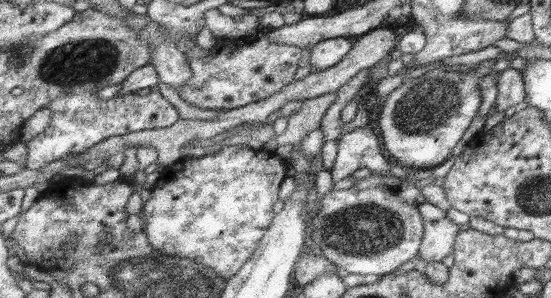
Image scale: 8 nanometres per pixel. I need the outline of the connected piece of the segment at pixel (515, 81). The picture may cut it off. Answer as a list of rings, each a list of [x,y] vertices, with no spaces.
[[[508,68],[497,72],[496,85],[498,89],[495,99],[496,112],[524,105],[526,92],[520,71]]]

